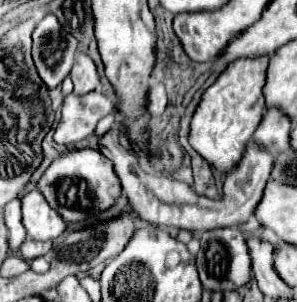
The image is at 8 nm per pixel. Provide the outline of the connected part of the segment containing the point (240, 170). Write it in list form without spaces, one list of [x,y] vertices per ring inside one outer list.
[[[111,129],[99,139],[99,151],[113,161],[115,175],[121,181],[123,193],[127,195],[129,205],[139,219],[157,227],[179,227],[179,229],[199,231],[199,233],[217,227],[233,227],[239,225],[249,215],[253,215],[253,209],[263,195],[263,187],[269,179],[271,165],[273,165],[273,155],[269,151],[259,147],[247,147],[245,157],[225,179],[223,197],[219,201],[211,201],[207,197],[197,195],[193,187],[189,187],[187,183],[175,181],[161,173],[145,173],[137,161],[137,153],[119,143],[119,129]]]

